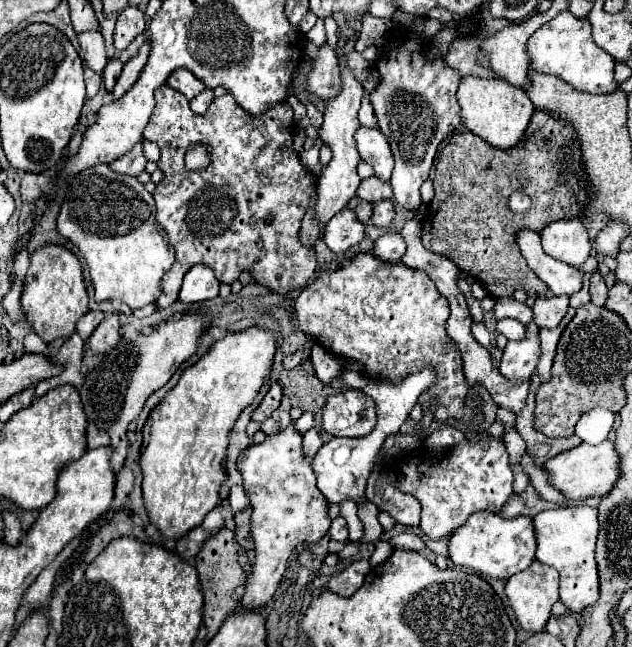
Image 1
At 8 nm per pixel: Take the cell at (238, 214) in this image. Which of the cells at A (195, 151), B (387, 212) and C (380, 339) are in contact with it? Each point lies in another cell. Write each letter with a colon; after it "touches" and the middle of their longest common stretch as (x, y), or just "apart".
A: touches (209, 154)
B: apart
C: touches (309, 281)

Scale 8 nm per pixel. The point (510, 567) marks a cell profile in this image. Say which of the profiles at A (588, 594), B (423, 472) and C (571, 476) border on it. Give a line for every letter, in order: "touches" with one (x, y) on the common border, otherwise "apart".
A: touches (535, 537)
B: touches (469, 515)
C: apart

